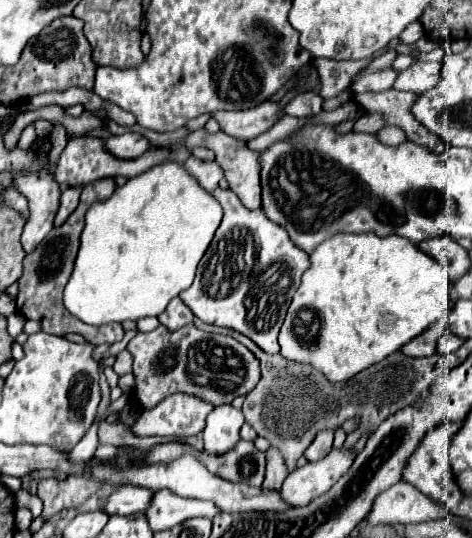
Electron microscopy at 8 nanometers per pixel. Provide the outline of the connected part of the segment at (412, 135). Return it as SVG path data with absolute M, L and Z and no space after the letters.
M385 90L385 92L365 92L365 94L357 94L357 102L359 106L373 114L379 112L385 116L387 124L399 126L409 140L413 140L419 146L429 148L435 154L443 152L443 144L437 142L437 138L431 132L425 132L425 128L421 128L421 124L417 124L417 120L413 120L409 108L415 100L413 92L399 92L399 90Z

